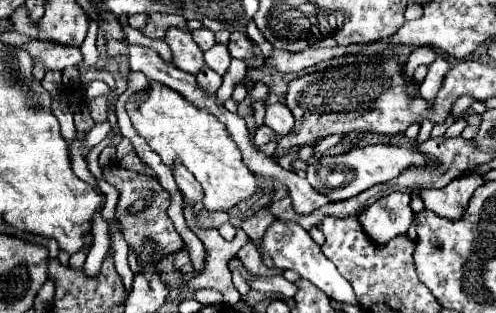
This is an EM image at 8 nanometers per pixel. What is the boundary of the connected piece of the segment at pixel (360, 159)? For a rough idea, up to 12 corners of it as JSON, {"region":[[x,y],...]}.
{"region":[[432,121],[412,147],[368,145],[320,157],[308,183],[344,201],[388,183],[408,167],[436,165],[420,155]]}

